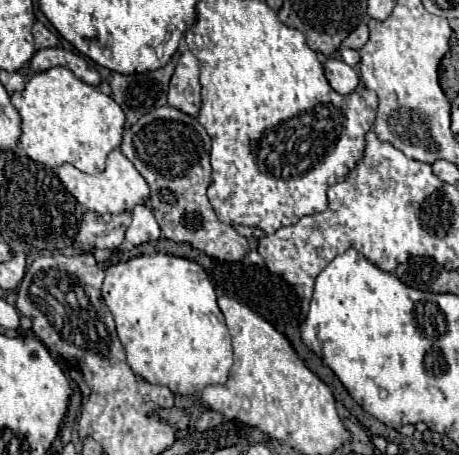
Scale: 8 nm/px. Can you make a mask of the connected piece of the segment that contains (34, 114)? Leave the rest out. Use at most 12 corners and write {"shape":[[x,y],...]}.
{"shape":[[66,67],[10,95],[42,165],[104,169],[126,117]]}

